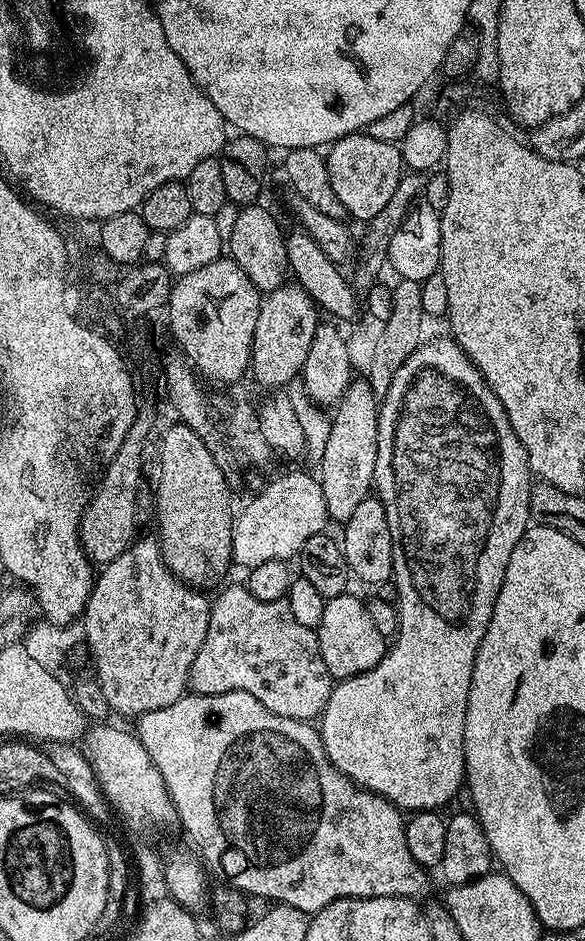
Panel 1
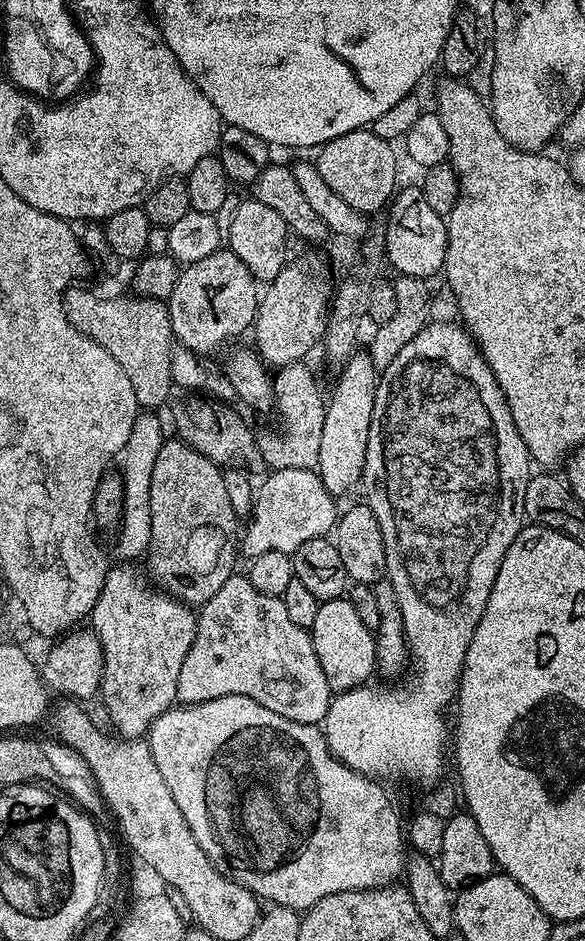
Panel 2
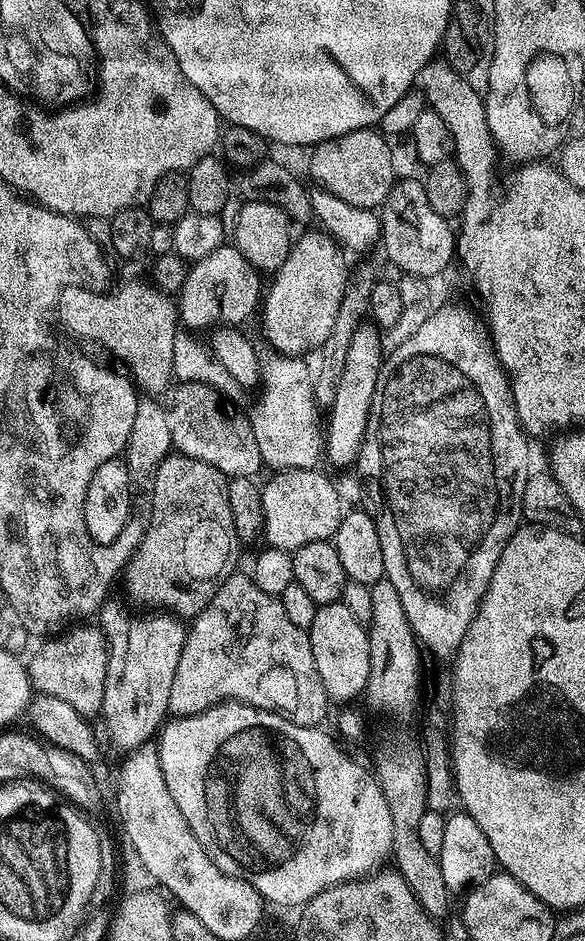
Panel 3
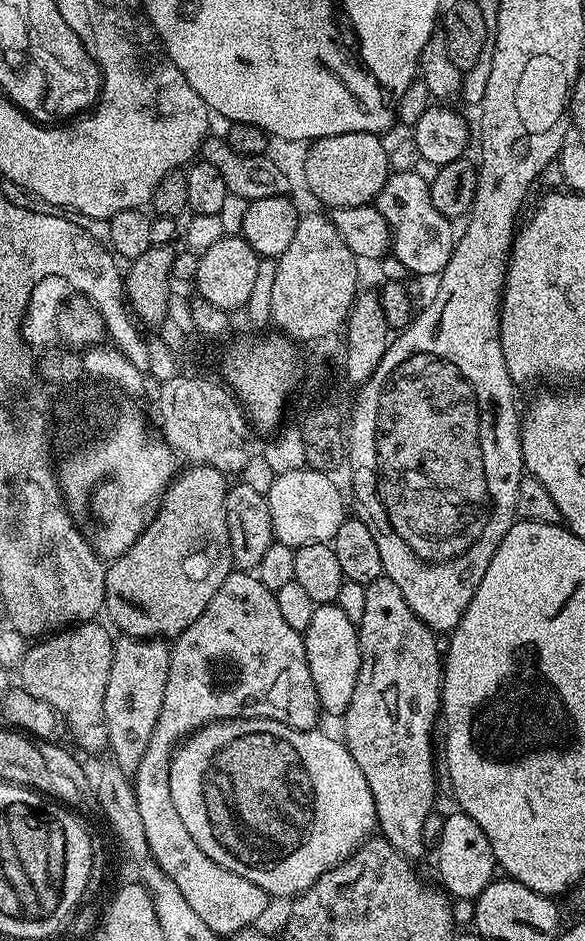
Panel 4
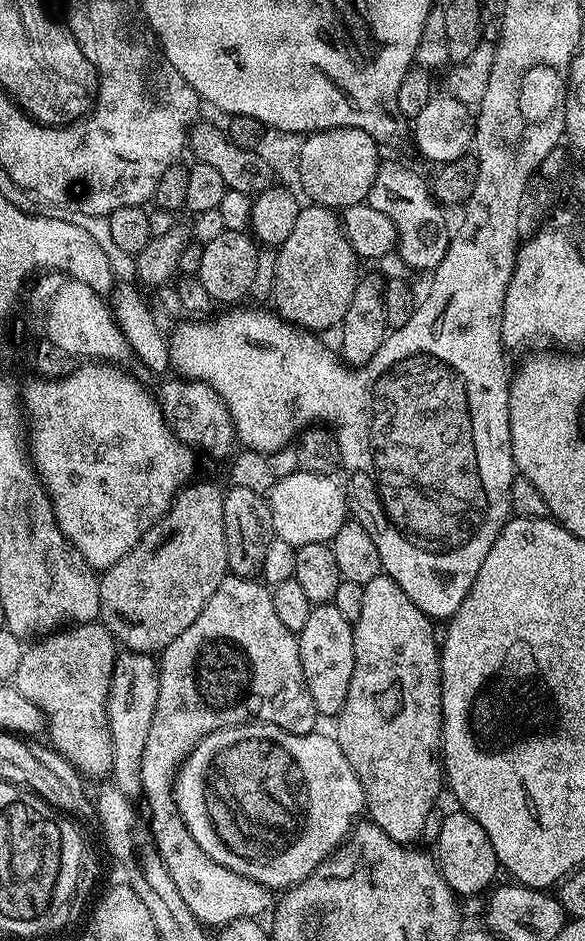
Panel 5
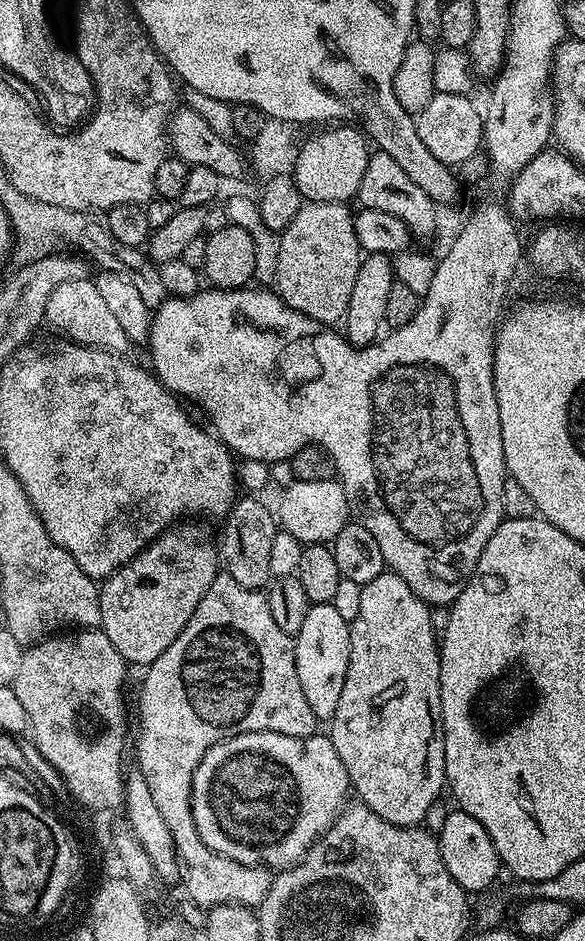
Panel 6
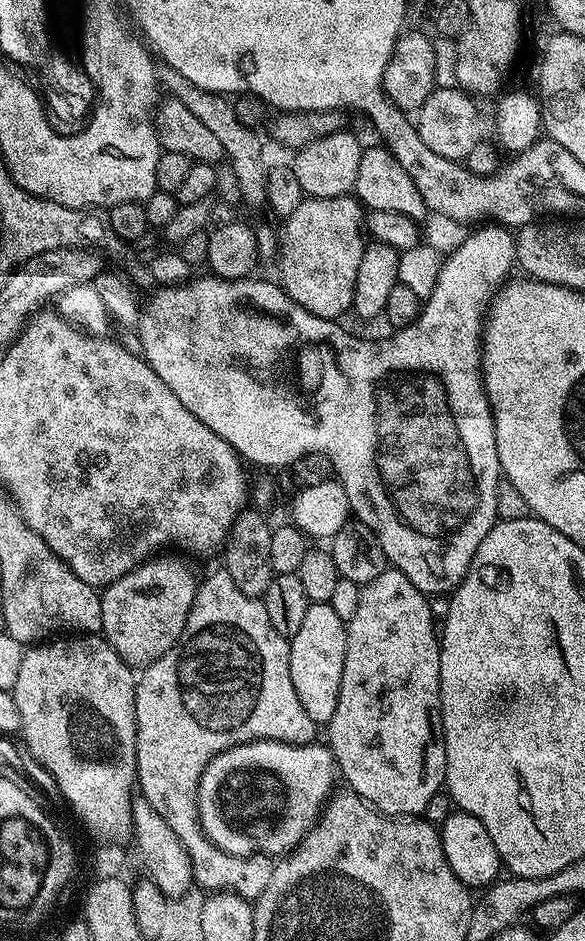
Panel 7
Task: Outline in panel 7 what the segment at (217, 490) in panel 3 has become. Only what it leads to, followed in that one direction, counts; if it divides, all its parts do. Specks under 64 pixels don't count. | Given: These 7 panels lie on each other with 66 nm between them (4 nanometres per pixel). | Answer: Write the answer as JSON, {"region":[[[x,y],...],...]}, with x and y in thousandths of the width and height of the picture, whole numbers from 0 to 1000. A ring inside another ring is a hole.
{"region":[[[262,593],[239,599],[222,610],[215,610],[186,621],[183,625],[176,626],[171,634],[185,685],[227,712],[251,710],[255,706],[260,706],[270,699],[277,699],[277,695],[284,695],[284,691],[291,691],[291,687],[297,687],[297,682],[304,682],[335,634],[338,616],[337,613],[328,613],[326,606],[304,595],[274,594],[280,593]]]}

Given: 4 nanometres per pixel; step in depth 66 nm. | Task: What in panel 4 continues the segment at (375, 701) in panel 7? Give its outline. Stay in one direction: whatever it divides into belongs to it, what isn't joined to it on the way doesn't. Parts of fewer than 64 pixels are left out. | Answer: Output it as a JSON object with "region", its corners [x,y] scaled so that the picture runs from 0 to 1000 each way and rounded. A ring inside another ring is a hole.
{"region":[[[651,611],[639,618],[622,622],[626,645],[615,673],[615,711],[612,725],[605,725],[605,742],[585,758],[588,779],[585,785],[598,797],[612,818],[626,823],[626,835],[639,844],[639,861],[646,884],[674,899],[674,903],[711,916],[725,905],[726,891],[721,878],[742,862],[745,850],[745,816],[738,813],[738,777],[749,774],[749,762],[756,757],[756,689],[745,685],[747,673],[732,667],[701,648],[687,627],[674,623],[667,613]]]}

